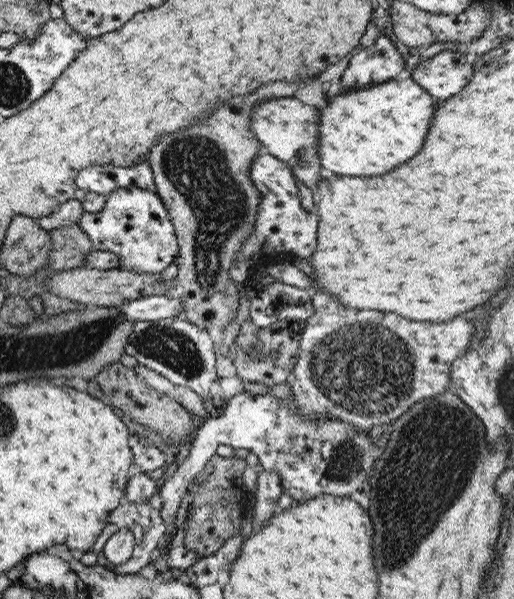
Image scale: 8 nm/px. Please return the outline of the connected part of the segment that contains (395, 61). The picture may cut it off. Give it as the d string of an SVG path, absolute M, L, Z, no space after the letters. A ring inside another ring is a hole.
M381 32L373 45L351 57L351 63L343 75L341 89L389 81L405 69L403 56L384 32Z

